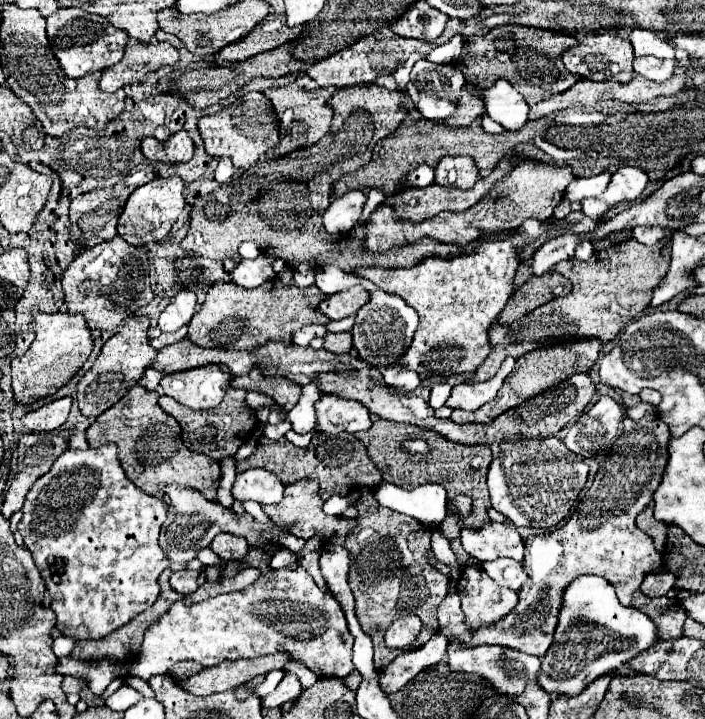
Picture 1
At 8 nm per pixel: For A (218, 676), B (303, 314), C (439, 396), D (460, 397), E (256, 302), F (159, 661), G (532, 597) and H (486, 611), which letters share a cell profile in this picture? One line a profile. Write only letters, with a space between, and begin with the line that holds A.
A
B E
C
D
F
G
H

